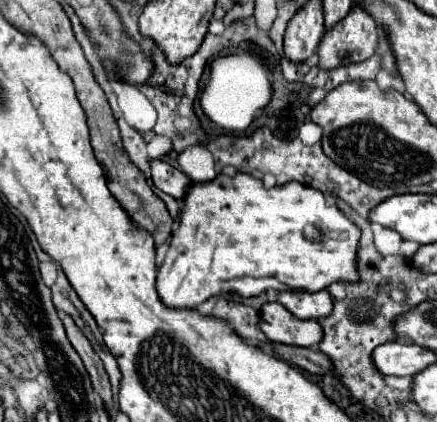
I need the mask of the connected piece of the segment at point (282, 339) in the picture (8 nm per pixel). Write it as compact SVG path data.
M266 303L262 307L262 331L272 343L296 345L296 347L314 347L322 341L324 331L314 319L302 321L294 317L280 303Z

